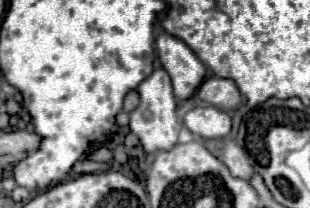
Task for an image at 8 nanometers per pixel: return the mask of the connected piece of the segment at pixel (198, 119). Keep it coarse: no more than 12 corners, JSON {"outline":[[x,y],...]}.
{"outline":[[196,106],[184,126],[200,138],[224,138],[232,118],[214,106]]}

